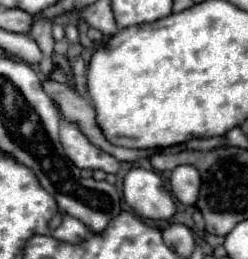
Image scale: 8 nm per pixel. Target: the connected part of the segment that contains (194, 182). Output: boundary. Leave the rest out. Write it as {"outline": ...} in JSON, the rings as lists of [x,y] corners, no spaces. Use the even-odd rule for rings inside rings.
{"outline":[[[180,165],[172,171],[170,185],[172,185],[172,193],[178,197],[182,205],[196,205],[202,185],[200,171],[194,165]]]}

